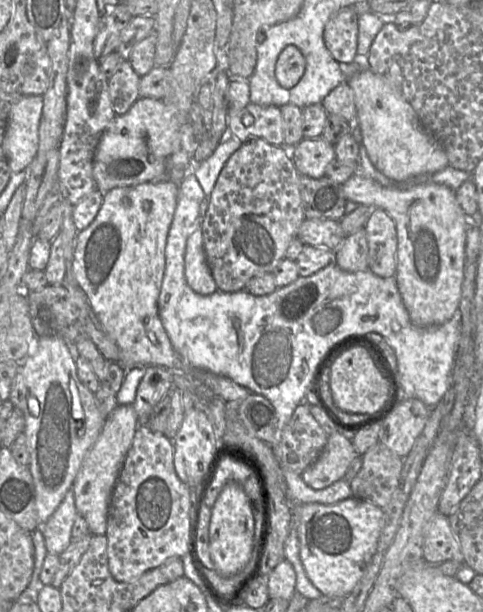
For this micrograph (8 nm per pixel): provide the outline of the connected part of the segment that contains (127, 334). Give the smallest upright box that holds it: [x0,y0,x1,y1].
[73,180,251,405]

